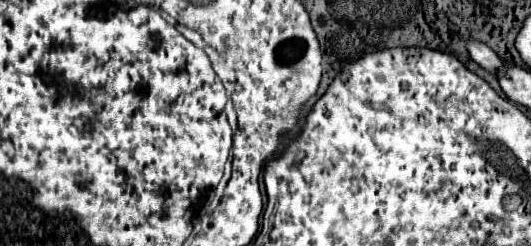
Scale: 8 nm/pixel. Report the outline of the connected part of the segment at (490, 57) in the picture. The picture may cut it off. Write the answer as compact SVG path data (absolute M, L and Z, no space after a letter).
M469 40L467 42L467 50L469 50L469 56L485 70L489 72L495 72L497 68L501 68L501 58L483 42L477 42L477 40Z

